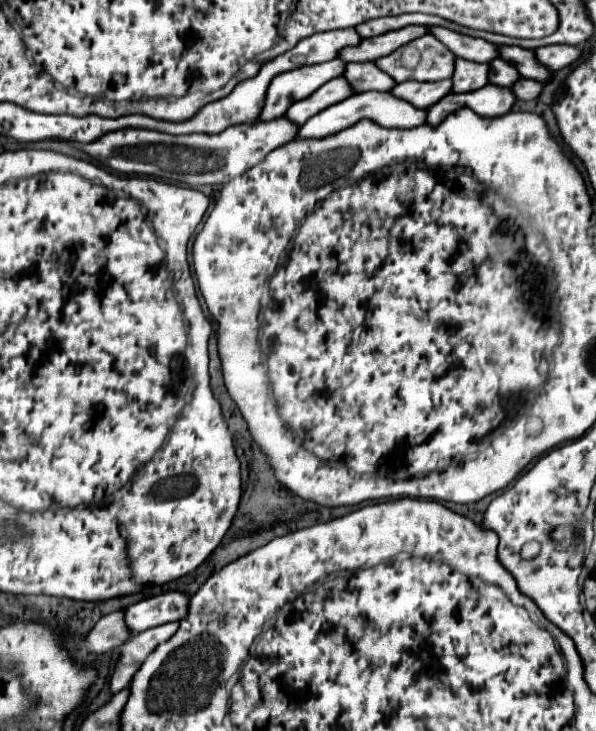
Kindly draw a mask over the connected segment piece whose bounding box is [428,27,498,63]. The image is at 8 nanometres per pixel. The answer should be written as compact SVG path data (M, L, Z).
M430 27L428 33L434 35L440 43L444 43L456 57L476 61L476 63L488 63L494 57L498 57L496 45L484 39L474 39L474 37L444 29L444 27Z

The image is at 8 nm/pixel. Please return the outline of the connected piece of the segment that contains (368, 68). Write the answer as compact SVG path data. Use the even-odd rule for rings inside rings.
M372 61L370 63L348 63L342 77L348 81L352 91L390 91L396 83L392 77L382 73Z

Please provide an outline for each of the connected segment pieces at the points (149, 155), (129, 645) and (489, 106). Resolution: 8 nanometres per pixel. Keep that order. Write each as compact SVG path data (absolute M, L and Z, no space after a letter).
M280 117L280 119L272 119L272 121L256 121L252 125L230 125L222 133L214 133L214 135L208 135L208 133L168 135L168 133L150 131L150 129L118 129L112 133L104 133L104 137L100 137L100 141L96 141L96 143L92 141L92 145L76 145L76 143L72 143L72 145L76 149L84 151L86 155L90 155L92 159L96 159L100 165L104 165L116 173L150 175L150 177L168 179L174 183L186 183L186 185L196 187L196 185L226 185L234 177L242 175L246 169L260 163L266 157L266 153L270 153L272 149L290 143L296 137L296 131L298 131L298 127L294 123Z
M178 621L174 623L164 623L160 627L152 627L146 629L138 635L134 635L132 639L128 639L124 643L124 653L120 655L120 661L114 669L114 673L110 675L110 693L116 695L120 689L124 689L132 675L140 669L142 661L154 651L156 645L160 645L162 641L166 641L168 637L172 637L172 633L176 633L178 629Z
M484 85L484 89L476 89L472 93L448 93L426 113L426 125L438 127L452 111L460 107L468 107L480 117L496 117L510 111L516 97L512 89L498 85Z

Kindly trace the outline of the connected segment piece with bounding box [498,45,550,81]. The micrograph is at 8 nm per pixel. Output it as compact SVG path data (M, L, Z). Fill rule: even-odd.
M498 45L500 49L500 57L504 57L504 61L512 61L512 65L516 65L516 71L522 77L530 77L536 81L546 81L550 77L550 71L544 69L536 57L534 51L522 49L522 47L508 47L508 45Z

